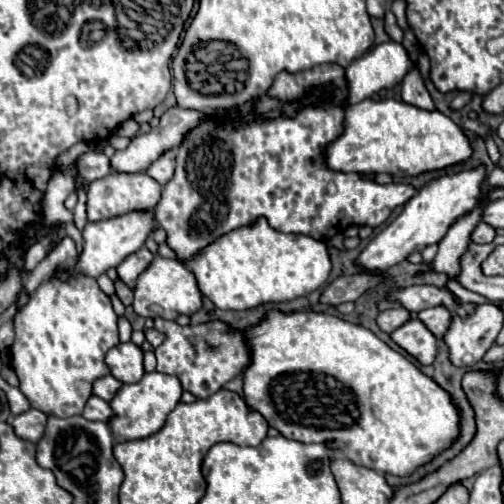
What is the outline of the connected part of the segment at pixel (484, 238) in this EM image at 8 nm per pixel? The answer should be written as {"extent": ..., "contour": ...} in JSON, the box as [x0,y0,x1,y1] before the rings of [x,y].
{"extent":[471,222,495,244],"contour":[[[479,222],[471,232],[471,242],[475,244],[491,244],[493,238],[495,238],[495,230],[491,226],[485,226],[485,222]]]}

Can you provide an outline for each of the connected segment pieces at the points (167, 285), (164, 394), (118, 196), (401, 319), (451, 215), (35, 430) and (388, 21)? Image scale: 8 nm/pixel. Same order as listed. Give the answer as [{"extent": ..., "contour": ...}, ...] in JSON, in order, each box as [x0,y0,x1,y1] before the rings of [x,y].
[{"extent":[133,256,203,320],"contour":[[[155,256],[155,260],[149,264],[149,268],[139,276],[137,286],[135,286],[135,300],[133,300],[133,308],[139,316],[145,316],[145,318],[155,316],[151,306],[157,306],[159,316],[167,318],[167,320],[175,320],[181,314],[185,314],[185,316],[195,314],[203,306],[203,294],[197,286],[195,274],[179,260]]]},{"extent":[109,372,181,442],"contour":[[[145,372],[143,378],[135,384],[123,384],[115,396],[109,400],[113,416],[109,418],[109,428],[115,438],[115,442],[127,442],[127,440],[139,440],[147,438],[155,432],[159,432],[165,424],[167,414],[179,404],[181,400],[181,382],[175,376],[161,374],[161,372]]]},{"extent":[87,172,161,220],"contour":[[[145,172],[141,174],[109,174],[97,182],[93,182],[93,186],[89,186],[87,190],[87,214],[89,220],[107,220],[107,218],[115,218],[133,210],[139,212],[147,212],[153,210],[157,206],[161,198],[161,186]]]},{"extent":[377,308,409,334],"contour":[[[391,308],[391,310],[385,310],[377,316],[377,326],[391,334],[393,330],[397,330],[401,324],[405,324],[409,320],[409,312],[405,308]]]},{"extent":[359,164,485,270],"contour":[[[479,164],[469,170],[461,170],[455,174],[445,174],[429,180],[403,208],[403,212],[381,232],[377,234],[367,248],[359,256],[359,264],[367,270],[385,270],[399,262],[403,262],[411,252],[419,252],[429,244],[439,244],[449,226],[465,216],[473,206],[477,206],[481,196],[481,186],[485,180],[485,164]]]},{"extent":[11,408,47,442],"contour":[[[29,408],[27,412],[15,416],[11,420],[11,426],[13,426],[13,430],[15,430],[15,434],[19,438],[29,440],[29,442],[39,442],[41,434],[45,430],[45,422],[47,422],[47,414],[45,412]]]},{"extent":[385,10,403,42],"contour":[[[389,10],[389,14],[385,14],[385,30],[391,36],[391,40],[395,40],[395,42],[403,40],[403,30],[399,28],[397,18],[395,18],[395,14],[391,10]]]}]

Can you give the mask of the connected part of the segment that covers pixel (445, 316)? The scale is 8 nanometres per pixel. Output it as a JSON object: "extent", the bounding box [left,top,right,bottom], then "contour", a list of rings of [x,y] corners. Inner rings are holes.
{"extent":[419,306,451,340],"contour":[[[433,306],[419,312],[419,320],[429,326],[429,330],[441,340],[441,334],[445,334],[445,326],[449,326],[451,312],[445,306]]]}

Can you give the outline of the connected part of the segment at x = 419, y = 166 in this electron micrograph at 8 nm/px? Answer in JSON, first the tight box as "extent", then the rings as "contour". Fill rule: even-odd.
{"extent":[323,100,471,176],"contour":[[[363,100],[359,104],[347,106],[345,108],[345,118],[343,118],[343,134],[333,140],[331,144],[327,144],[323,158],[325,158],[325,166],[329,170],[337,170],[337,172],[357,172],[357,174],[379,174],[379,172],[387,172],[391,176],[417,176],[421,172],[427,170],[439,170],[445,168],[449,164],[457,164],[463,162],[471,156],[471,146],[469,140],[463,136],[463,130],[459,124],[455,124],[449,116],[441,114],[441,112],[427,112],[427,110],[419,110],[415,106],[409,106],[405,102],[397,102],[397,100]]]}

